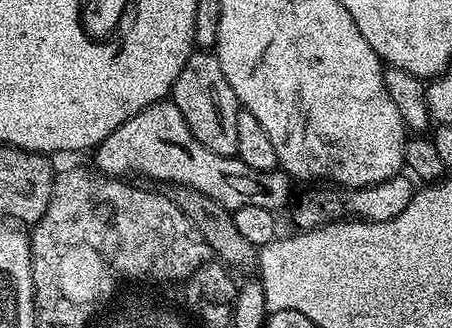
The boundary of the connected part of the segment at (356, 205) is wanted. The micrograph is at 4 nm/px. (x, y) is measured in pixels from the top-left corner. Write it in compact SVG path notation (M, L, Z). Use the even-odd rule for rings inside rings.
M399 173L388 181L380 181L376 185L367 187L352 187L349 189L330 189L334 191L310 191L298 201L293 202L295 228L311 231L314 227L324 227L327 223L346 221L353 217L358 221L379 223L380 221L392 221L408 209L408 201L412 201L416 190L413 178Z

